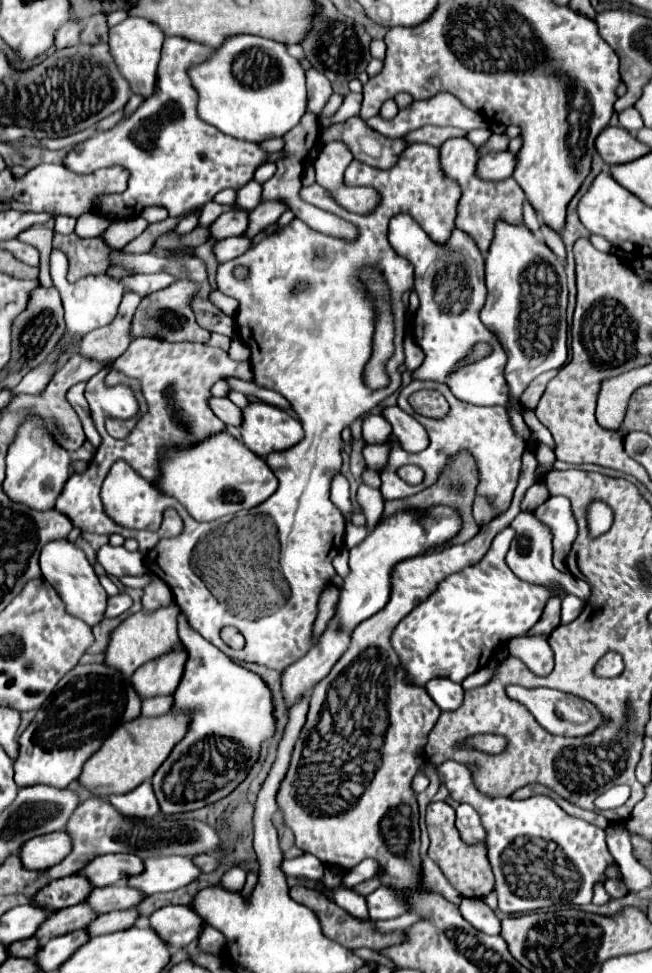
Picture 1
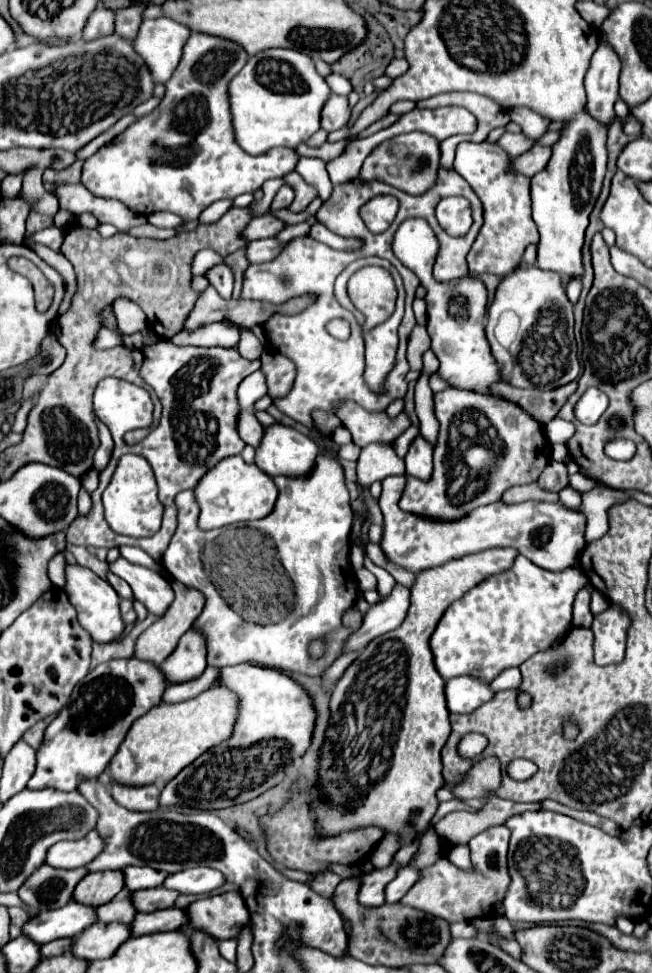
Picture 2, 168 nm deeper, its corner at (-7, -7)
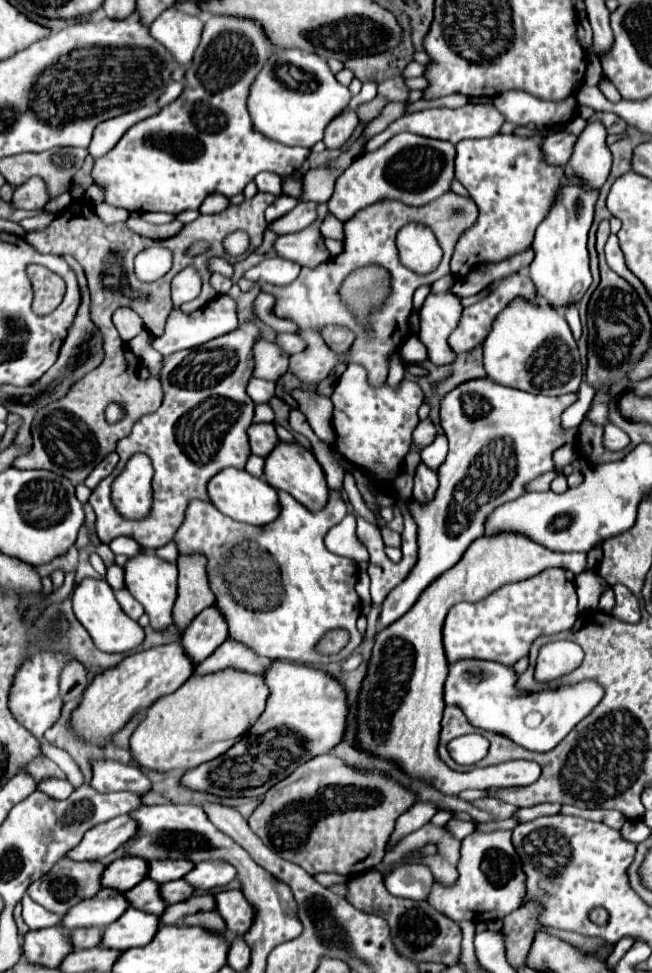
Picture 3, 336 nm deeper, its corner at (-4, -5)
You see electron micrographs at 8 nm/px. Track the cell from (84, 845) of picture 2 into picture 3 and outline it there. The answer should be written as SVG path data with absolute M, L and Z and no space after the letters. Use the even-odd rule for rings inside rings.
M129 815L113 817L93 829L89 829L83 841L69 851L69 859L73 861L99 861L125 845L137 833L137 823Z

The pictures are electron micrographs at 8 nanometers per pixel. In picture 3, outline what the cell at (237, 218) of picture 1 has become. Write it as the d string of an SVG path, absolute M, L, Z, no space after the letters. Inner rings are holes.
M299 201L293 211L289 211L285 217L273 221L269 225L269 229L273 229L279 235L285 235L285 233L301 231L301 229L313 225L315 221L317 221L317 203L313 203L313 201Z

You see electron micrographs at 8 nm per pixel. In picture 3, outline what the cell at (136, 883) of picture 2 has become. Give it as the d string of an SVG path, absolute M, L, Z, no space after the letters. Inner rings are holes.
M151 861L149 877L153 877L159 883L169 883L185 877L185 873L189 873L193 867L193 861Z

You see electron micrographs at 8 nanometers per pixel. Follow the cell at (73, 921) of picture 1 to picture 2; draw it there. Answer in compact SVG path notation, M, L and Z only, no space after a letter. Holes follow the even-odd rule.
M122 891L116 899L96 909L96 923L132 923L136 909L130 903L130 891Z

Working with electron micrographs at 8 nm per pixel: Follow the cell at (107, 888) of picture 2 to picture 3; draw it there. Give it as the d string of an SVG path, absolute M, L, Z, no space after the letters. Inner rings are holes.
M123 857L113 861L105 869L101 883L105 887L129 891L133 889L133 885L137 885L141 879L147 877L147 871L149 871L149 863L141 861L141 857Z

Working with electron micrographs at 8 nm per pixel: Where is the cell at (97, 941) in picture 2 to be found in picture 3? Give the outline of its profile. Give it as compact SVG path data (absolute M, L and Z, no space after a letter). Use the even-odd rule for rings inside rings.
M129 907L113 925L105 929L101 945L119 949L119 951L141 947L153 939L159 927L161 927L159 915L151 915L151 913Z

